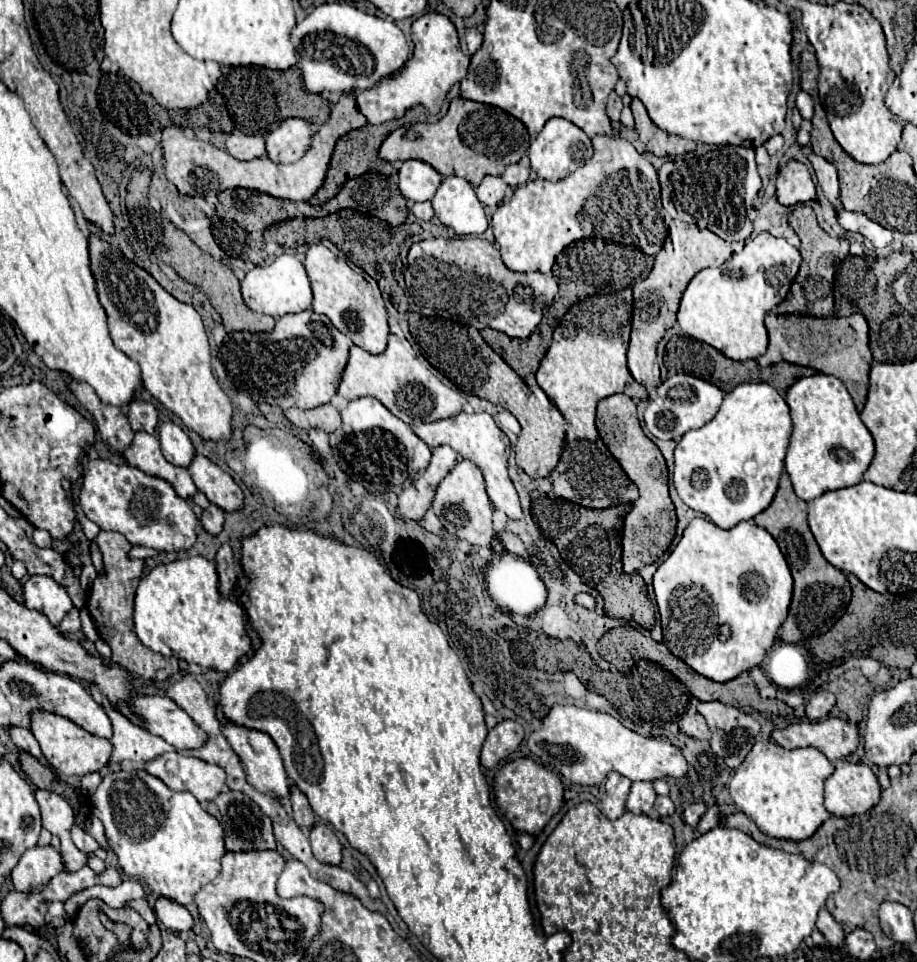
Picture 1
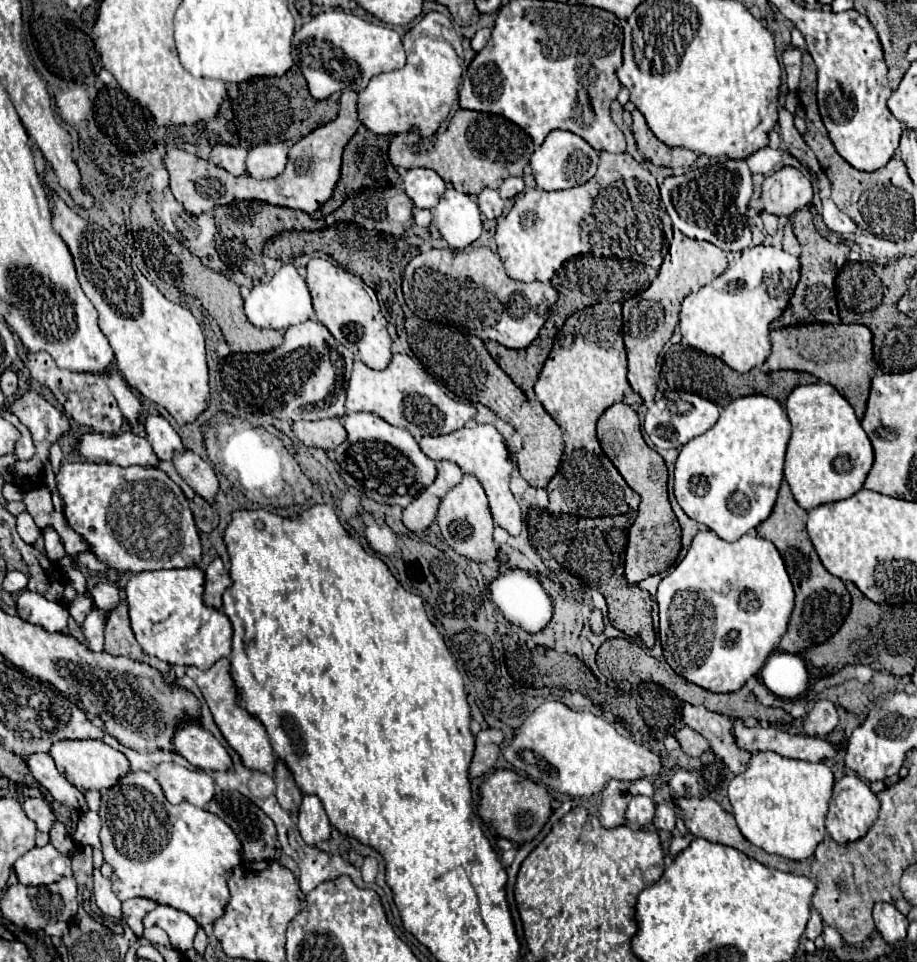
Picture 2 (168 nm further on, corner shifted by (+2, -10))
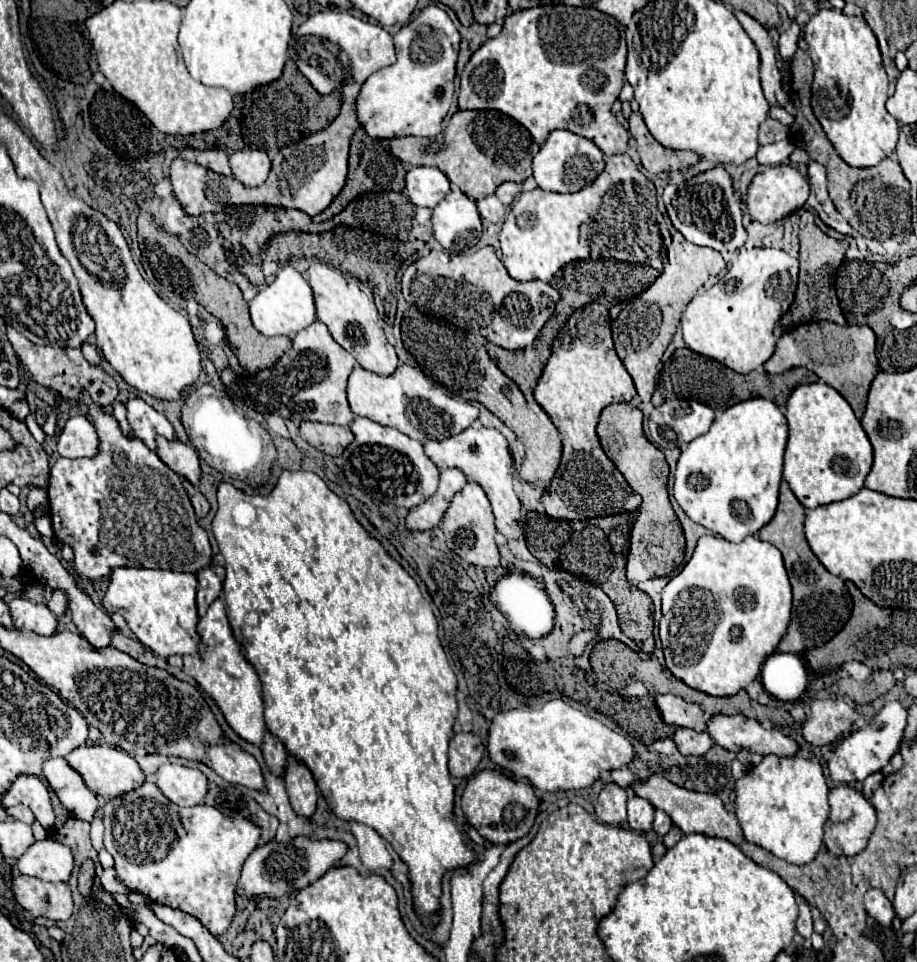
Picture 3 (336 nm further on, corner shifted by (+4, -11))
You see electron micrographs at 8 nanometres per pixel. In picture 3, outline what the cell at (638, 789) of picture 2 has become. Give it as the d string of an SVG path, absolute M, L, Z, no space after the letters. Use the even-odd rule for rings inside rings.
M628 767L614 769L610 775L612 775L612 781L618 783L620 787L632 787L636 783L636 777L634 777L634 773Z

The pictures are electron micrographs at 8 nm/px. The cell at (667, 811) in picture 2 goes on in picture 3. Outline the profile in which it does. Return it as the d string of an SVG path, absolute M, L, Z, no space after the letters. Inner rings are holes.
M656 809L656 819L654 819L654 831L656 831L658 835L666 835L670 827L672 827L672 819L668 817L668 813L664 813L662 809Z

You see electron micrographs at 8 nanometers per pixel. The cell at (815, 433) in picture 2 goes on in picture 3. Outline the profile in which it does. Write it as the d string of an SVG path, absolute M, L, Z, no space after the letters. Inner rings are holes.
M822 381L796 387L786 403L786 419L790 425L790 437L784 455L784 479L788 481L796 499L806 509L848 499L864 487L864 479L872 467L872 445L860 421L856 419L852 407L848 405L848 401L844 401L844 397L834 387Z

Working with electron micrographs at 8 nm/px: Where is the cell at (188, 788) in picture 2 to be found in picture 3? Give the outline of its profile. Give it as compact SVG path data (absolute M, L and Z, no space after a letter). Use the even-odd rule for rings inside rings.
M160 765L156 773L156 785L172 803L180 807L198 805L206 797L206 775L184 765Z

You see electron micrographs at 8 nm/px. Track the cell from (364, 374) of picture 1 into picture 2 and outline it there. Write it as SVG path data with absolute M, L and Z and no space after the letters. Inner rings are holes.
M394 354L388 368L380 372L356 360L348 384L346 408L348 412L372 412L388 424L406 428L416 440L422 436L450 434L476 416L472 404L452 400L428 372L406 354Z

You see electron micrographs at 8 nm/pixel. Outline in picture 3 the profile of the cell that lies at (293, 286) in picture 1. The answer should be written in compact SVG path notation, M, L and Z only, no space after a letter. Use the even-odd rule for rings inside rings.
M284 267L276 275L276 279L270 285L266 285L262 291L258 291L256 297L250 301L250 319L262 335L292 337L296 331L308 327L310 323L316 321L310 285L306 283L306 279L294 267Z

